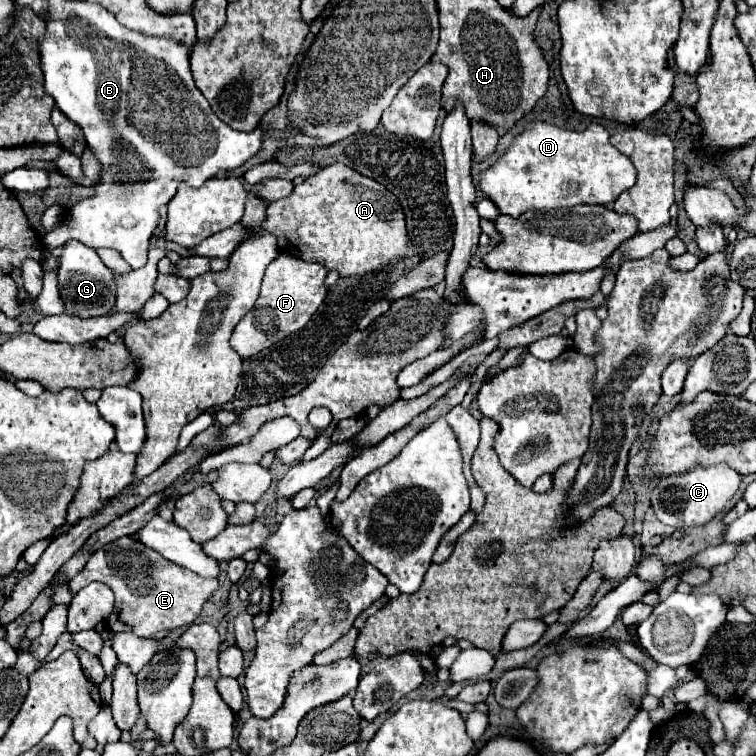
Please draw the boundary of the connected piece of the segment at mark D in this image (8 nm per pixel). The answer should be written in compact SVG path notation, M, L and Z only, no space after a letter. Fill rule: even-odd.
M534 120L524 126L522 134L514 136L490 168L480 172L478 186L496 204L500 214L518 218L526 210L610 204L634 182L634 164L610 144L610 134L600 124L590 124L584 132L576 132Z

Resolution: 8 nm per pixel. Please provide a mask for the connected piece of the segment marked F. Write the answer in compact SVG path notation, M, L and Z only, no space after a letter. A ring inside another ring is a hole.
M280 254L266 268L260 298L256 300L256 306L234 328L230 346L242 358L248 358L272 346L274 342L286 338L288 334L304 328L310 316L318 310L318 306L326 298L326 292L328 292L324 286L326 274L328 270L322 264L308 264L302 258L294 258L292 254Z

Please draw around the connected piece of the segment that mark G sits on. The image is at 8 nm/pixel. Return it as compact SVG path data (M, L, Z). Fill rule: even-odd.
M66 240L66 244L62 246L62 256L58 266L58 288L66 304L64 312L80 318L110 314L116 298L112 272L102 264L94 248L82 246L82 242L74 242L74 240Z

